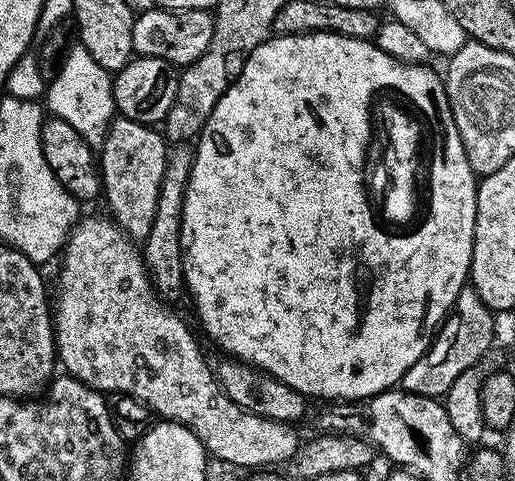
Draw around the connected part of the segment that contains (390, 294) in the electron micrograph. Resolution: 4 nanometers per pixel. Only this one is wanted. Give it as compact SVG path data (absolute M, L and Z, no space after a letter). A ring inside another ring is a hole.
M314 31L308 35L275 35L261 45L257 45L257 49L253 49L250 59L243 66L243 72L235 78L235 82L223 94L221 101L217 101L213 113L209 113L209 121L205 121L202 131L197 136L197 142L194 144L195 160L193 161L193 169L189 173L189 183L185 189L183 216L181 217L185 291L189 299L191 295L192 301L195 302L195 311L199 314L200 325L203 326L208 337L223 350L220 352L224 356L238 359L241 363L251 363L259 370L267 371L273 377L285 381L285 385L293 385L293 389L297 389L312 400L362 401L371 399L374 395L379 395L383 391L390 391L396 385L402 384L409 365L413 365L413 361L417 361L417 357L424 355L427 348L430 347L436 331L439 330L443 320L447 318L447 312L455 304L457 293L461 293L461 289L468 282L471 273L475 222L477 221L477 176L475 170L469 165L469 157L465 157L465 145L461 145L461 133L457 133L457 125L453 121L453 113L449 109L449 97L446 89L443 88L440 72L430 71L429 68L430 66L427 65L412 65L397 61L393 57L389 57L389 53L385 53L381 48L375 46L374 42L345 37L328 31ZM384 89L390 89L392 92L415 99L415 103L419 103L419 107L423 107L423 111L427 111L427 115L431 115L431 123L435 123L435 139L439 139L439 143L435 143L435 175L431 175L431 187L435 187L435 207L431 207L431 223L427 223L427 227L423 227L423 231L419 231L419 235L407 235L407 239L391 239L391 235L383 235L383 231L379 231L379 227L375 227L375 223L371 223L371 211L367 211L367 203L363 203L363 187L359 187L359 159L363 159L363 143L367 143L367 99Z

